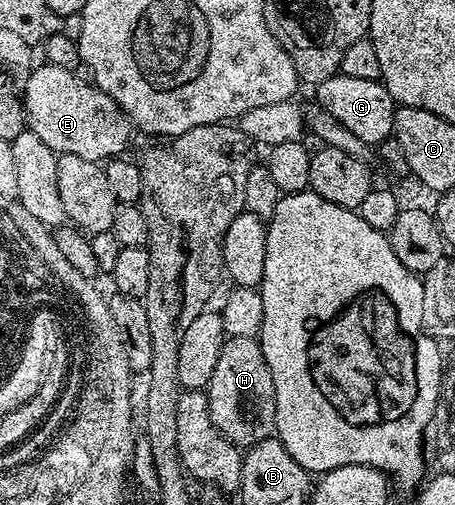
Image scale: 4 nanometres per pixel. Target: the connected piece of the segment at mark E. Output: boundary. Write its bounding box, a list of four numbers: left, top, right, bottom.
[20,62,132,164]

